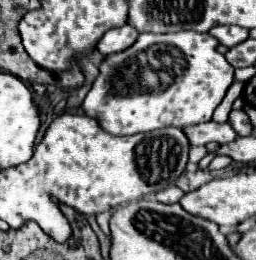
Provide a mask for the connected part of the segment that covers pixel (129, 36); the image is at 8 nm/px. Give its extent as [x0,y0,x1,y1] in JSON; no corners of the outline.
[98,24,140,56]

